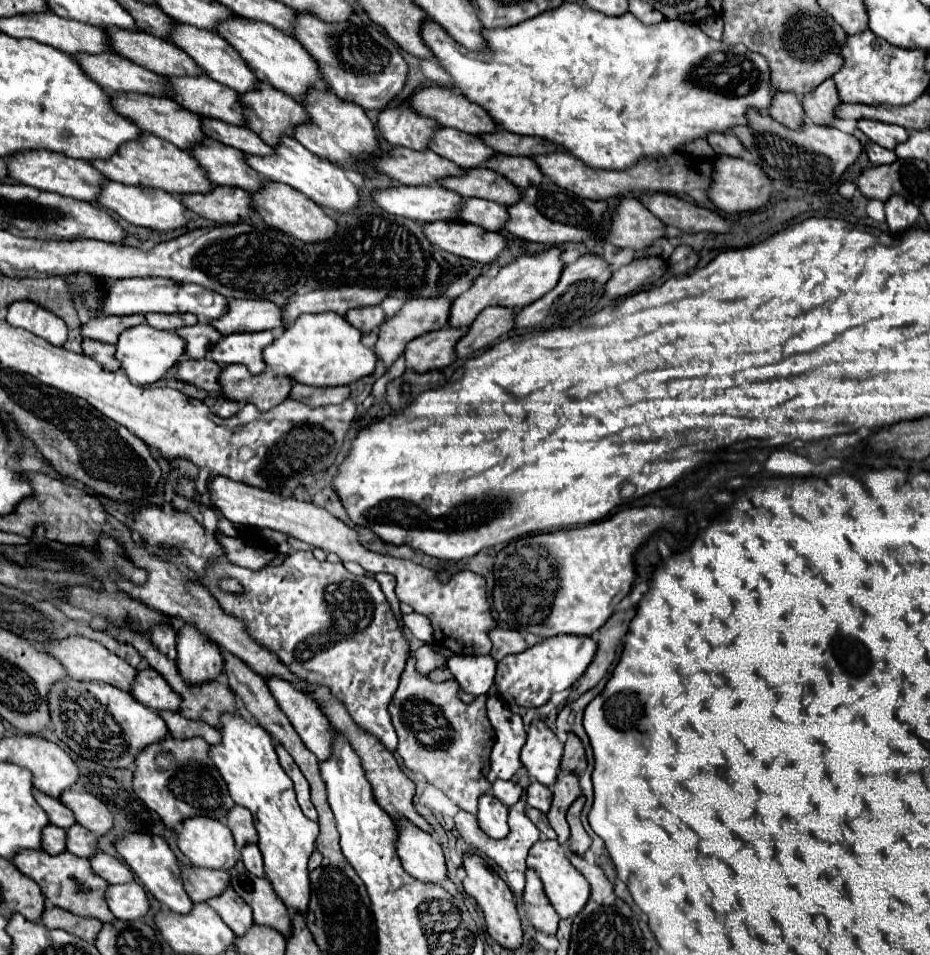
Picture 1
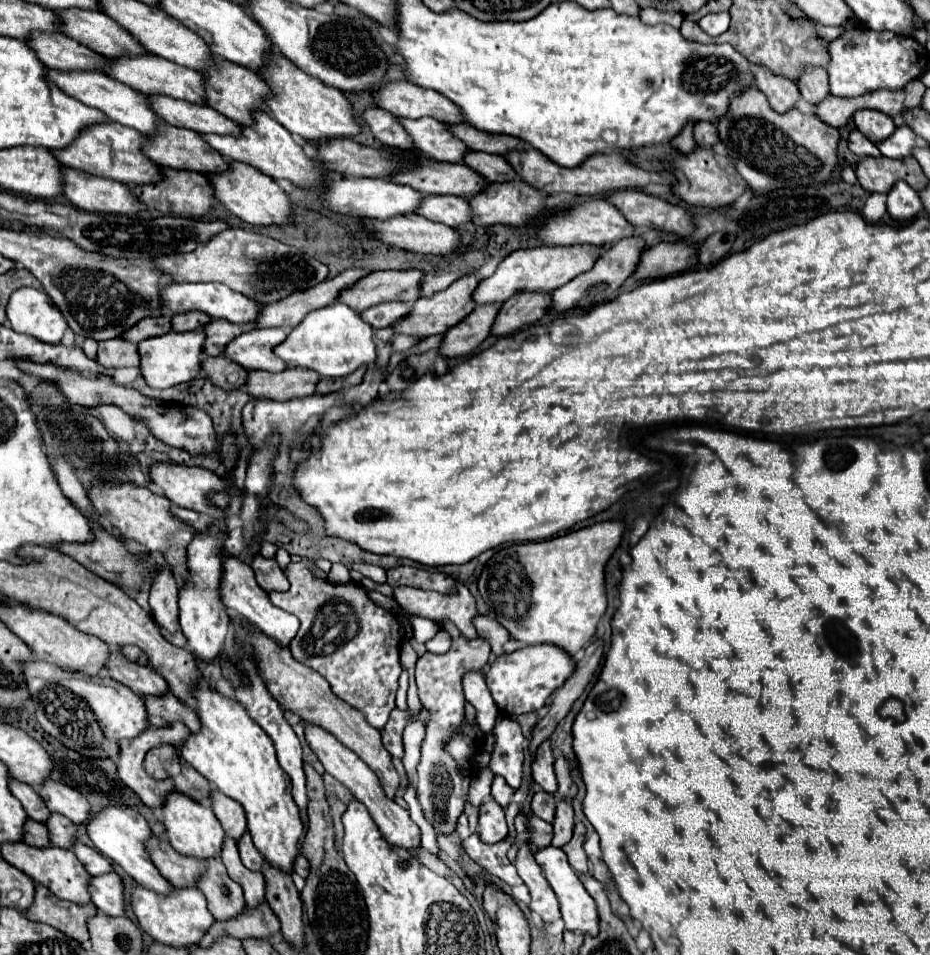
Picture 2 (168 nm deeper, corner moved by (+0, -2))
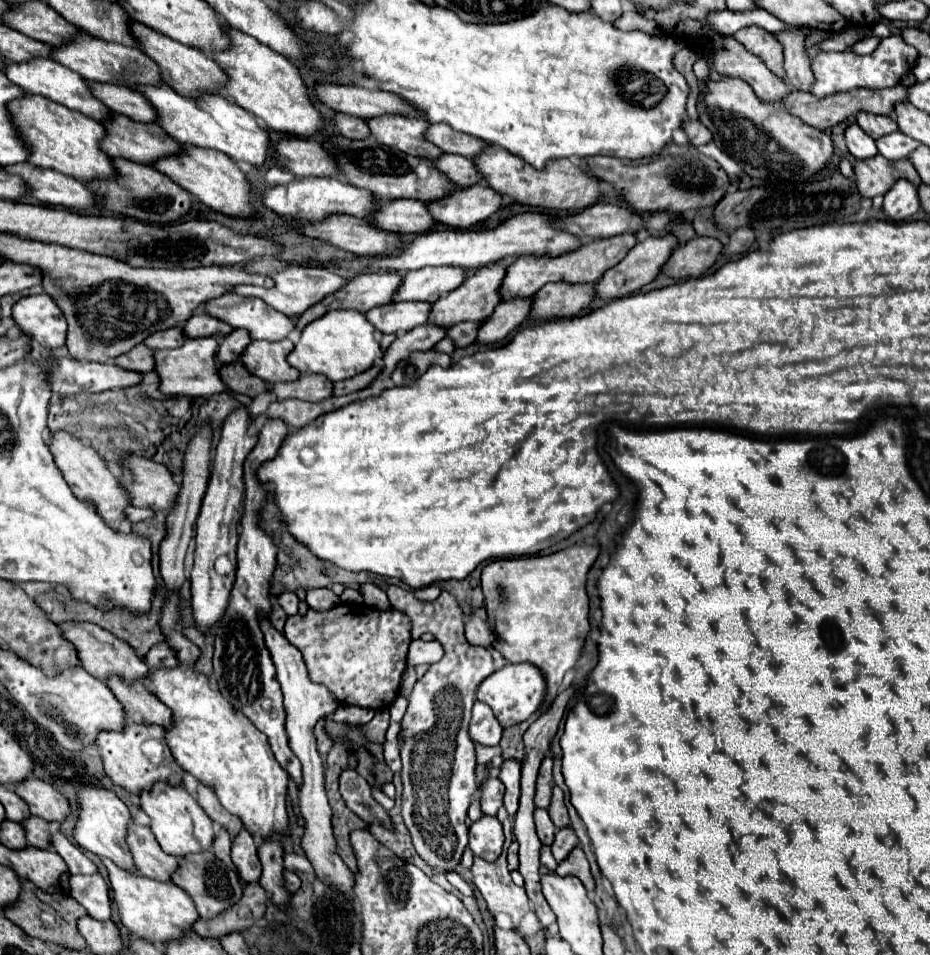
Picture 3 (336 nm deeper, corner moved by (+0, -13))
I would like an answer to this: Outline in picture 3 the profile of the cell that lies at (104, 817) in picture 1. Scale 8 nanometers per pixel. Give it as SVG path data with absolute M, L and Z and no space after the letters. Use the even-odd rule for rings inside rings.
M38 778L24 780L14 788L14 792L18 792L18 796L22 796L28 802L32 816L44 818L48 822L64 822L70 814L70 804L66 796Z

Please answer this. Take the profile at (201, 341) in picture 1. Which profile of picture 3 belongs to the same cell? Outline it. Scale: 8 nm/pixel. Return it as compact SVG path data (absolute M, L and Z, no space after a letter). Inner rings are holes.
M232 330L230 336L224 336L218 346L218 356L216 356L218 362L220 364L236 362L250 342L252 342L252 338L248 336L246 330Z

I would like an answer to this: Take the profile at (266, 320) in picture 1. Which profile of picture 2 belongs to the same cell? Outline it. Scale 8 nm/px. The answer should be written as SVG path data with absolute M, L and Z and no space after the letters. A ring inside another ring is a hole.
M346 269L346 271L342 271L340 275L336 275L336 277L332 277L332 279L326 279L326 281L322 281L322 283L310 287L310 289L292 293L290 297L286 297L286 299L282 299L282 301L264 305L262 311L260 311L260 315L258 315L258 321L252 323L252 327L296 327L310 311L316 311L316 309L322 309L322 307L334 303L334 301L338 299L340 291L350 289L350 285L358 283L358 281L360 281L362 277L366 277L368 273L372 273L372 271L368 271L368 269Z

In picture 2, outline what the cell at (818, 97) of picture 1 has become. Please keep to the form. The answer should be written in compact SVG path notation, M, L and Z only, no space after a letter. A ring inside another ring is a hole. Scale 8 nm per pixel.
M806 67L798 77L798 89L802 97L810 103L818 103L822 97L830 95L828 73L824 67Z

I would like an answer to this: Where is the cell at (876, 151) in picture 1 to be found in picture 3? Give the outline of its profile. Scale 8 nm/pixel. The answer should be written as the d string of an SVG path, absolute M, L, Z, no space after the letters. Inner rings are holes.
M852 124L846 130L846 146L848 146L850 154L858 160L866 160L866 158L872 158L878 154L876 142L858 124Z

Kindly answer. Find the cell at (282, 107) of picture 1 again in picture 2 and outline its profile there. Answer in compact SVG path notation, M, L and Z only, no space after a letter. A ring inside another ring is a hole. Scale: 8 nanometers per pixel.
M214 57L210 67L206 71L200 71L204 79L204 91L206 91L206 105L216 109L218 113L226 115L228 119L236 123L250 123L252 121L252 111L260 109L262 99L268 95L268 85L262 81L262 77L238 63L226 61L222 57Z

